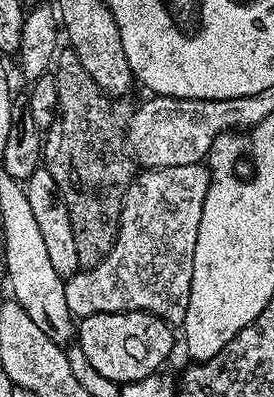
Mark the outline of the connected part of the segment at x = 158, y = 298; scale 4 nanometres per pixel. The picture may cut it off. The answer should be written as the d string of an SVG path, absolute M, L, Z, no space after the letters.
M205 164L139 172L122 200L118 238L110 254L95 269L65 278L68 311L78 319L97 313L151 313L171 327L181 326L190 306L196 235L200 231L200 215L210 183L210 170Z

